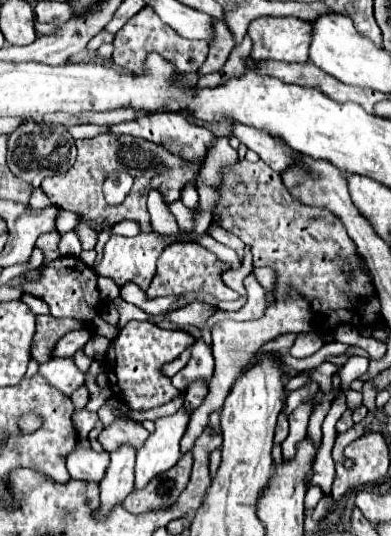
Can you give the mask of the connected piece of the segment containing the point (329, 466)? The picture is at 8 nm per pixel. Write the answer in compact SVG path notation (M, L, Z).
M325 417L323 421L323 441L317 449L317 455L311 465L308 487L317 485L323 489L323 493L331 493L331 483L335 481L335 461L331 459L331 449L335 443L335 423L341 417Z

